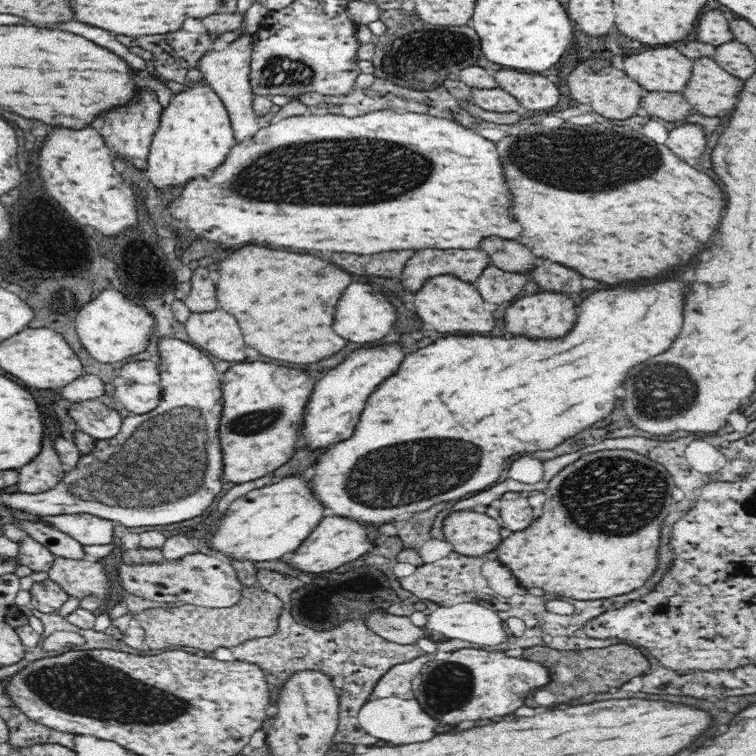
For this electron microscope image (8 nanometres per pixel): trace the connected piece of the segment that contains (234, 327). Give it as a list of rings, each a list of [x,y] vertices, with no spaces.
[[[218,309],[214,312],[191,312],[184,330],[189,342],[224,361],[239,363],[246,360],[246,344],[236,318]]]

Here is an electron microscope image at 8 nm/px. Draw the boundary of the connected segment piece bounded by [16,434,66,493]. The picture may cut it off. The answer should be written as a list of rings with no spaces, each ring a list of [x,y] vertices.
[[[46,434],[42,440],[42,452],[20,468],[16,486],[17,491],[39,493],[59,484],[64,480],[66,467],[55,452],[52,440]]]

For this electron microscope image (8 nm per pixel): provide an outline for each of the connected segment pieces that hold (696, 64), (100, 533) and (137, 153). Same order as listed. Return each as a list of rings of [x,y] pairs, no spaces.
[[[713,58],[693,60],[691,77],[682,93],[694,111],[710,117],[734,109],[744,81],[726,72]]]
[[[90,513],[41,516],[41,518],[62,529],[64,533],[72,535],[82,546],[113,542],[113,520],[106,520]]]
[[[154,91],[146,94],[144,98],[136,98],[126,106],[118,106],[110,112],[106,112],[106,126],[102,136],[106,138],[106,144],[111,154],[115,158],[128,159],[138,169],[144,167],[145,161],[148,160],[149,146],[152,144],[154,133],[158,128],[161,112],[163,111],[158,96]]]

